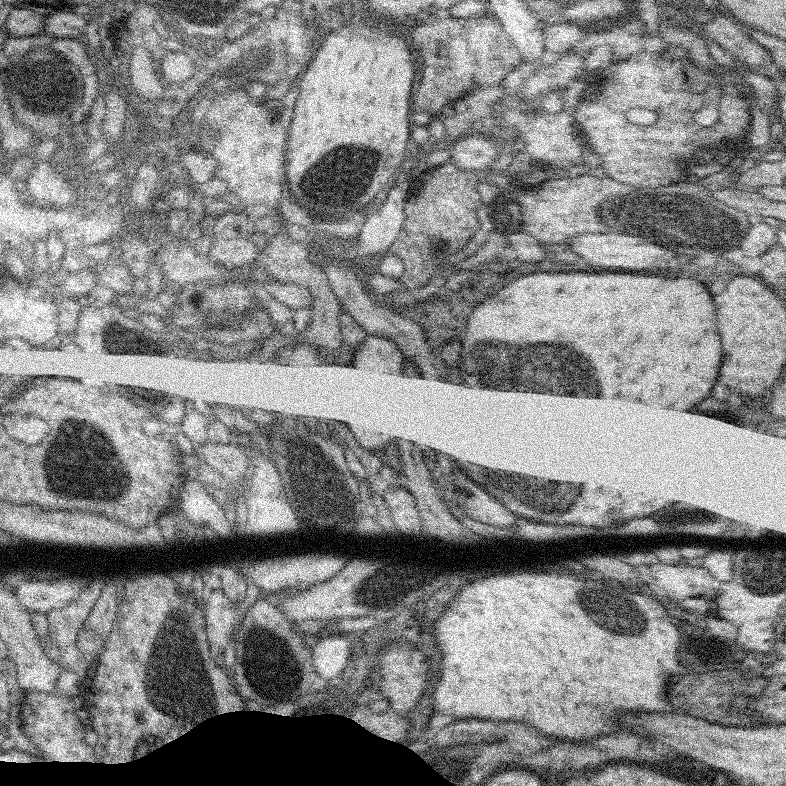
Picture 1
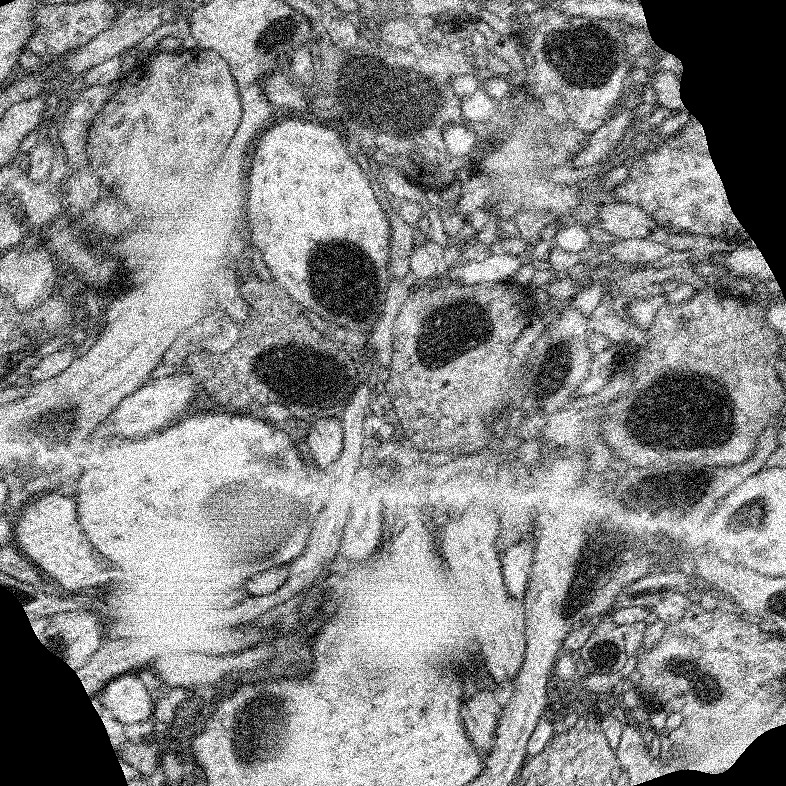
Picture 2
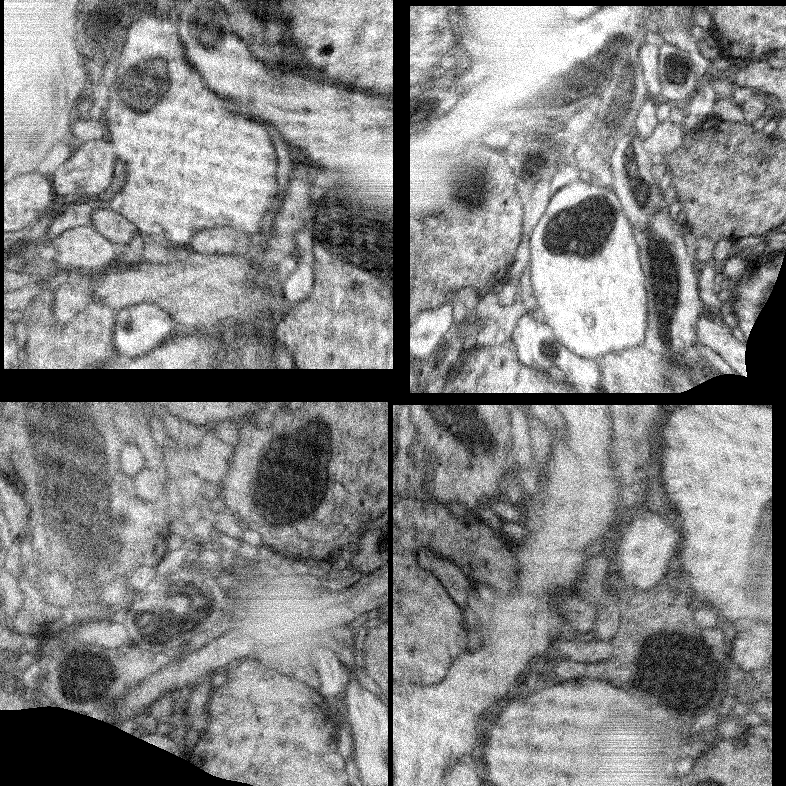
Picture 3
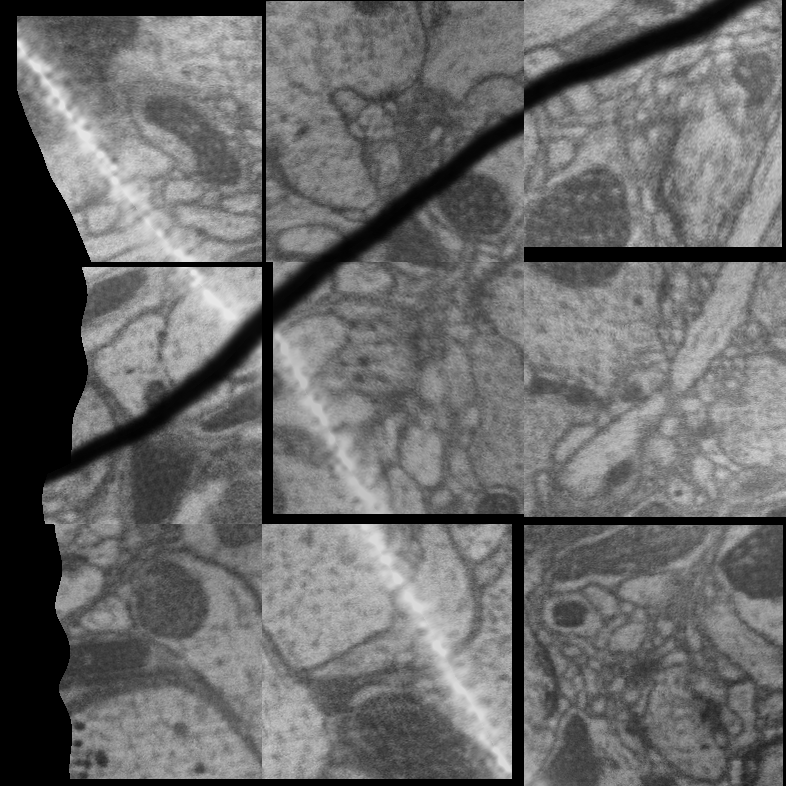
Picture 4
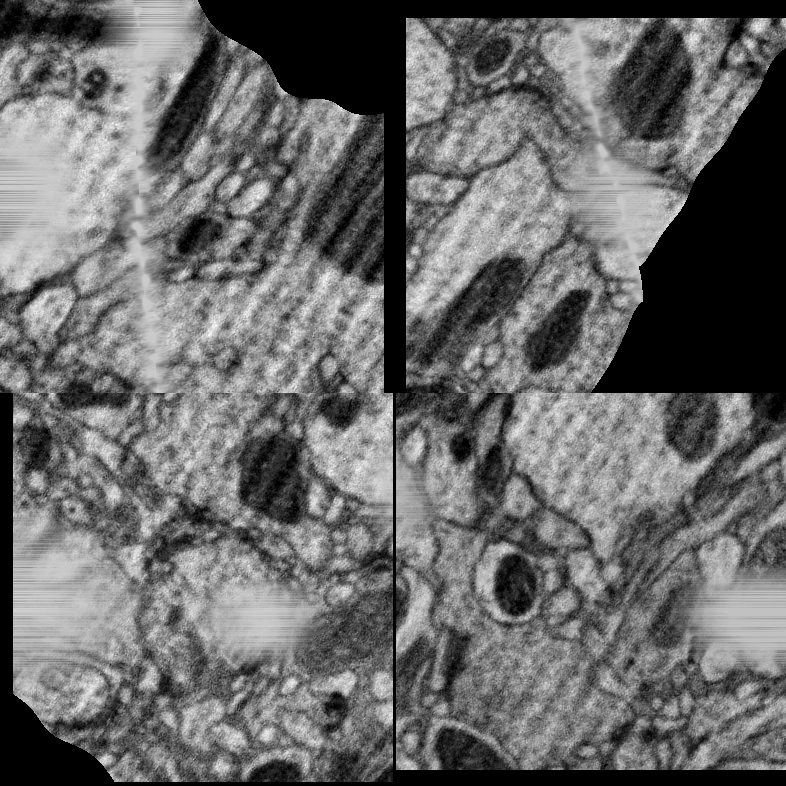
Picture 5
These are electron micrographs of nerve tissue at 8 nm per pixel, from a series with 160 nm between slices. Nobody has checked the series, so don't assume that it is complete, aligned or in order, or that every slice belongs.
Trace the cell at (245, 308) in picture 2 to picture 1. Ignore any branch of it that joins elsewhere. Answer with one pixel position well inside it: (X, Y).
(476, 153)

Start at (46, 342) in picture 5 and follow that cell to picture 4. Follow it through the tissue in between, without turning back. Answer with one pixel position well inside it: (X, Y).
(302, 240)

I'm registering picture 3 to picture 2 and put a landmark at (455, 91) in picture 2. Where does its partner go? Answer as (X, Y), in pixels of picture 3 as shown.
(78, 531)

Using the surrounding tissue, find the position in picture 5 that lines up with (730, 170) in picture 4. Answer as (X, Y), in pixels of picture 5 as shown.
(207, 592)

